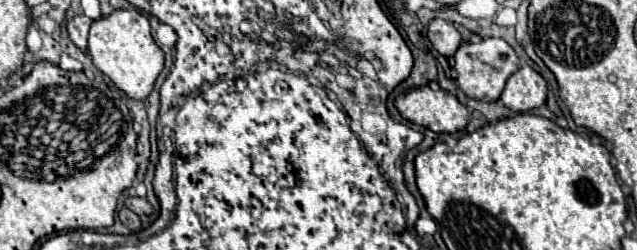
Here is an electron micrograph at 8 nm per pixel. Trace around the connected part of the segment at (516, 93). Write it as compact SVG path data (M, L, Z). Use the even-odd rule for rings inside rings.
M522 64L522 68L508 78L500 100L514 112L530 112L544 106L546 92L546 80L528 64Z

